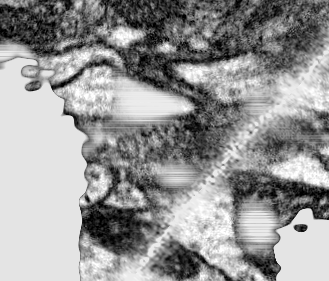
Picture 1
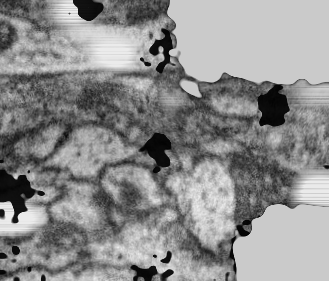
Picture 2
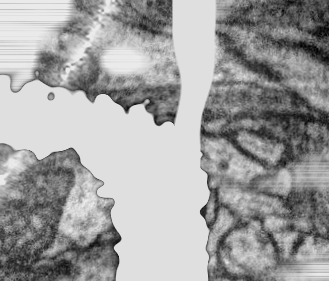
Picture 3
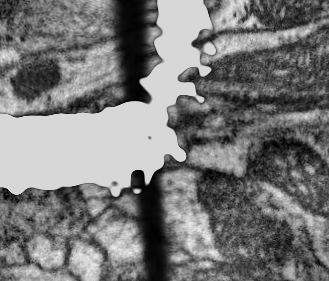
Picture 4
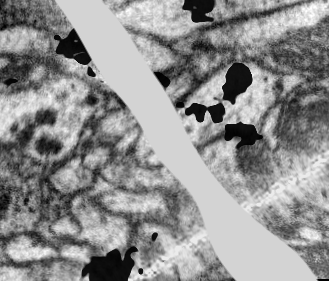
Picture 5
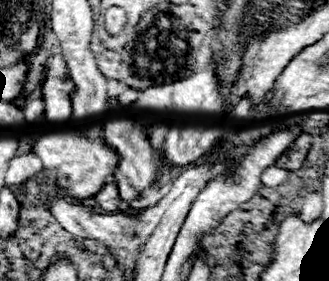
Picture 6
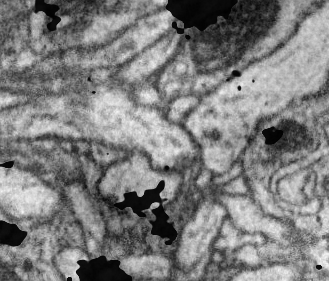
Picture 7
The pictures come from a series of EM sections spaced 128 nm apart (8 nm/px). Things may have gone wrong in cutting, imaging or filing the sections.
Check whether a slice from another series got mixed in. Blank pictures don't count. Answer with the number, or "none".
none

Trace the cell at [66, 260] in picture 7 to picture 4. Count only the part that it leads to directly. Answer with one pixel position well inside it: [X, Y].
[47, 255]

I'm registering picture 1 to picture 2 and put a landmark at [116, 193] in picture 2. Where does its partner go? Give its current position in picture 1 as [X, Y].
[116, 217]

